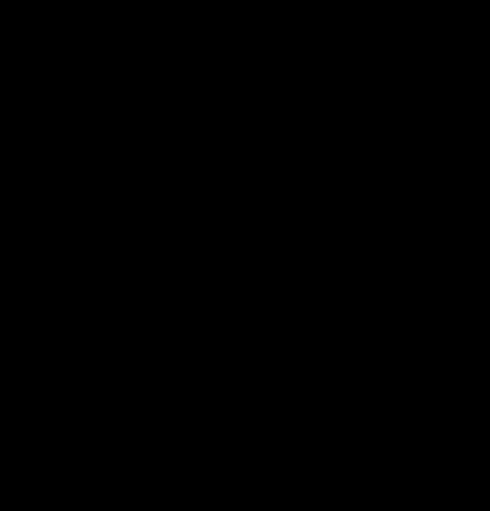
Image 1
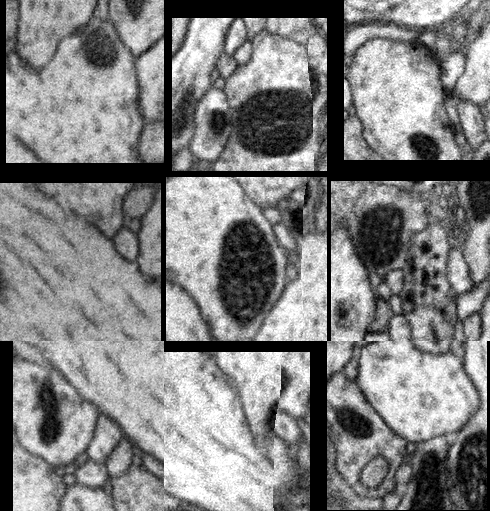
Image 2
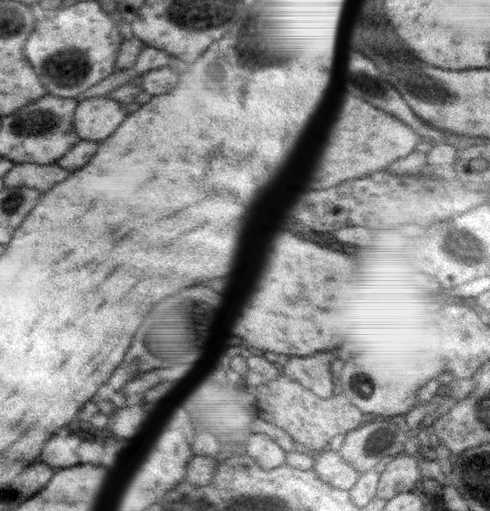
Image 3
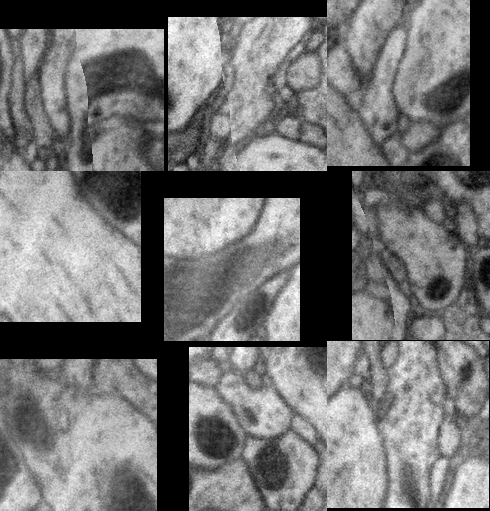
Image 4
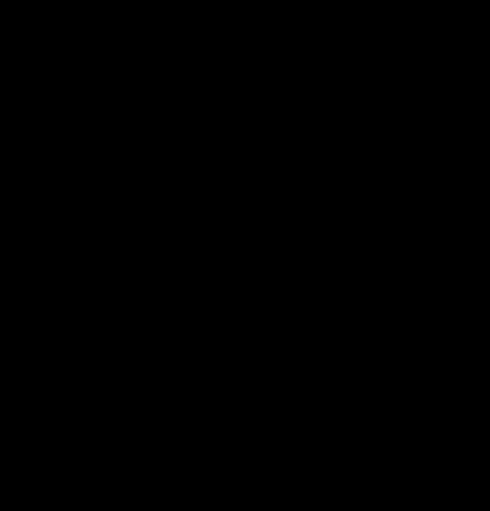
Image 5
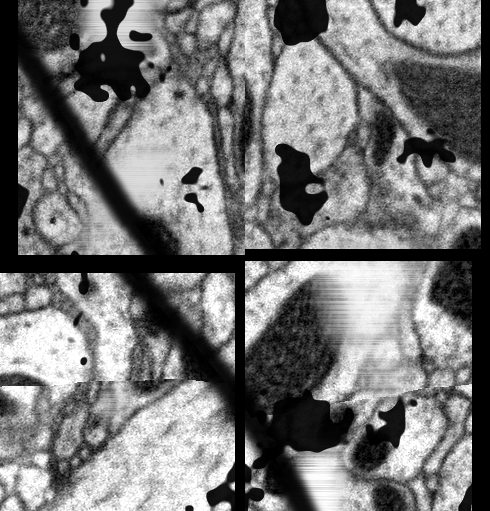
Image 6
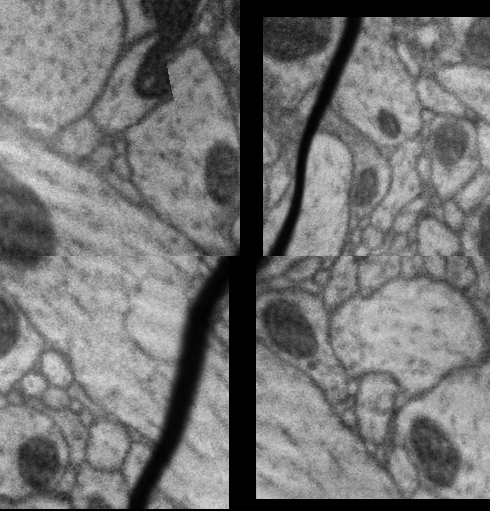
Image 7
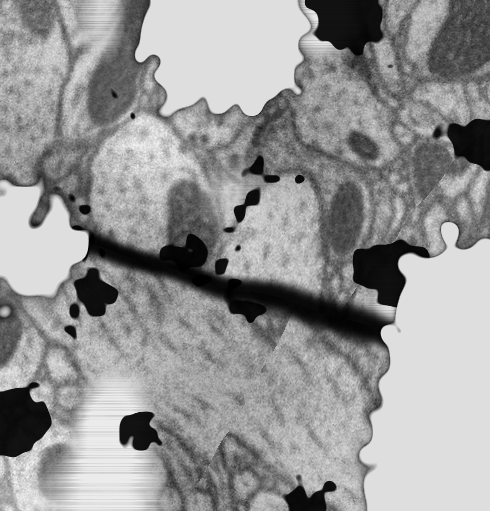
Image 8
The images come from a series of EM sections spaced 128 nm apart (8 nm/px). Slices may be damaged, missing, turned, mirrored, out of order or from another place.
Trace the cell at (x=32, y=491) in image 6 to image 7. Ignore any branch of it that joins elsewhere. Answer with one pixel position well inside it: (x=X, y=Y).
(x=399, y=464)

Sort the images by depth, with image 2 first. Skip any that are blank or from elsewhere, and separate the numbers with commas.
2, 8, 7, 3, 4, 6

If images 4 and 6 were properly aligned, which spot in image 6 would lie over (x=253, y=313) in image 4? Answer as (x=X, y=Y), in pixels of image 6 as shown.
(x=366, y=112)

